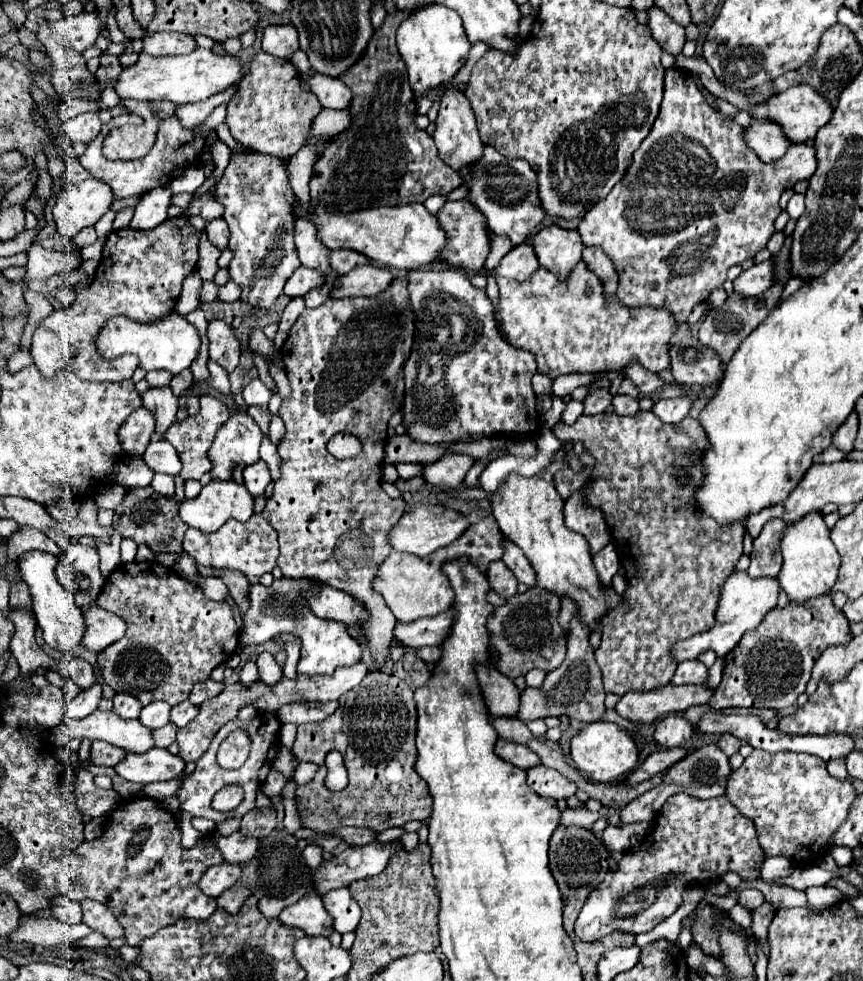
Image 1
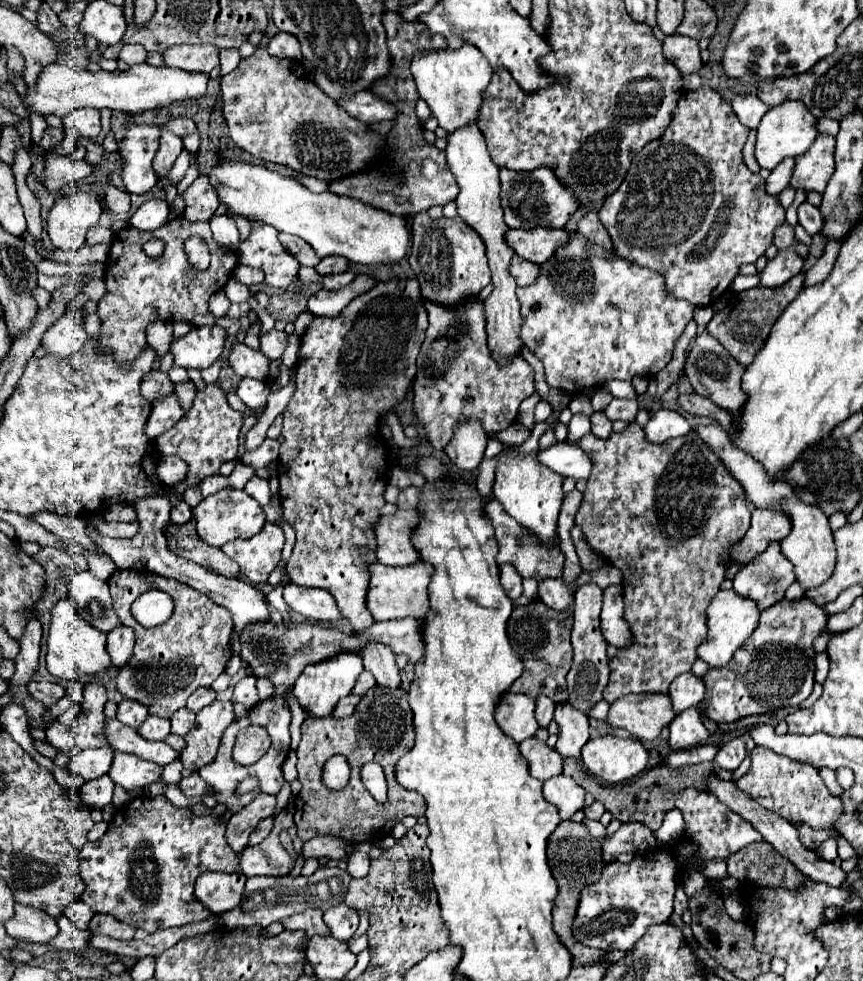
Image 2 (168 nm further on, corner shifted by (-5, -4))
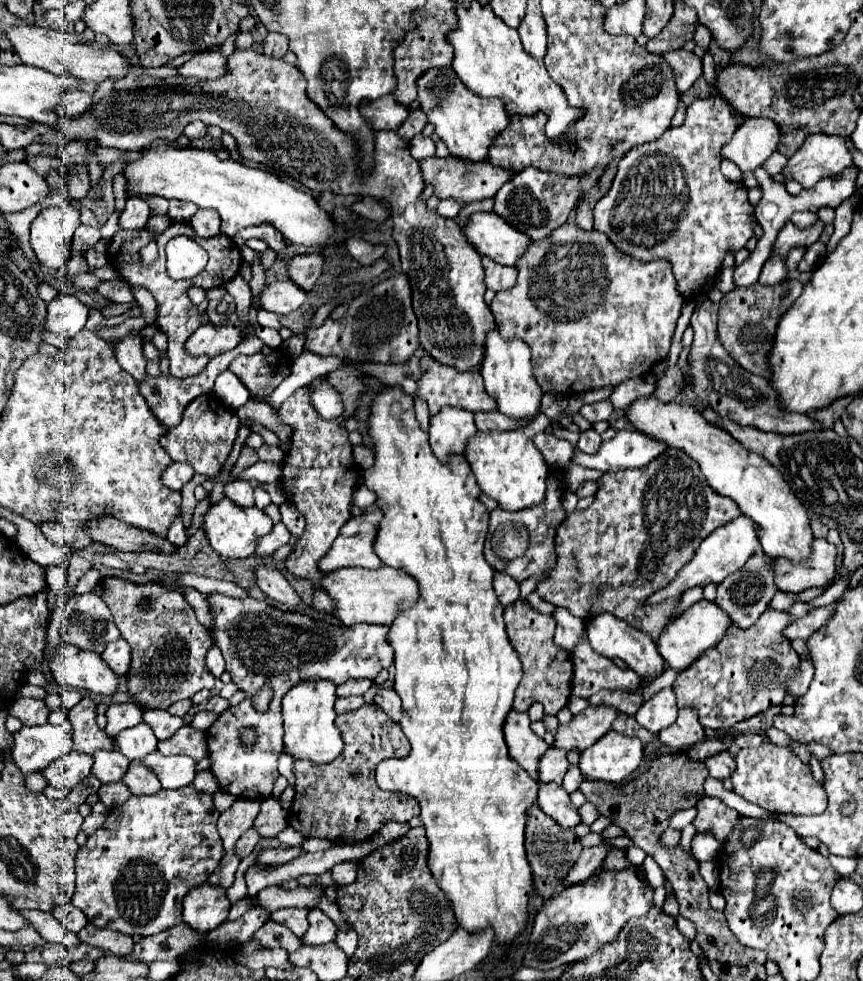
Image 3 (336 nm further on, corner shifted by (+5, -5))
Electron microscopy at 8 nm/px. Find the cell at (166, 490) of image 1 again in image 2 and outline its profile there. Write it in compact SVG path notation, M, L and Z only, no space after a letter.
M178 501L176 503L176 507L172 507L172 523L176 523L176 525L182 525L182 523L188 523L192 519L192 515L190 515L190 505L188 503L184 503L184 501Z

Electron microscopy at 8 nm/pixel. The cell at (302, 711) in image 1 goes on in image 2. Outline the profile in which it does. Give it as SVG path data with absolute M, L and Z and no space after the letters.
M348 695L348 697L340 699L340 701L336 703L336 707L334 707L332 717L348 717L348 715L354 711L354 707L358 705L358 699L360 699L360 697L356 697L356 695Z

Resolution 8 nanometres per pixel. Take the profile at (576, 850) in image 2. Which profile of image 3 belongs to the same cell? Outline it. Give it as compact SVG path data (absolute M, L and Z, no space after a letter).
M538 804L528 808L524 844L526 844L526 856L528 856L528 864L532 868L536 892L548 900L552 894L556 894L556 888L560 888L560 880L564 878L564 872L568 872L568 868L572 868L572 864L576 862L576 856L580 856L582 844L574 832L560 828L560 824L556 824L556 820L546 816L538 808Z

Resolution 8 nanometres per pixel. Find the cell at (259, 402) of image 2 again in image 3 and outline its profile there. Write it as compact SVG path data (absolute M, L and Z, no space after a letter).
M224 370L216 382L214 382L214 396L224 404L228 406L230 410L238 410L240 406L244 406L250 398L250 394L246 392L244 384L230 372L230 370Z

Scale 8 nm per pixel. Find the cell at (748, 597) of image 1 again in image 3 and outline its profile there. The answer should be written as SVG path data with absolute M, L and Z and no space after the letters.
M700 600L692 608L688 608L678 620L670 622L668 628L662 630L662 634L658 636L658 652L670 668L684 670L688 668L688 664L700 658L700 652L712 648L712 644L718 644L720 636L724 636L728 626L728 616L724 616L724 612L720 612L714 602Z

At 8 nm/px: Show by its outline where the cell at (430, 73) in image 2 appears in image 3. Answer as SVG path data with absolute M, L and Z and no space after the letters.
M432 68L424 72L418 80L418 100L420 108L428 116L428 122L436 126L438 138L448 146L450 156L470 162L488 160L488 148L510 122L504 100L486 100L476 96L452 68Z

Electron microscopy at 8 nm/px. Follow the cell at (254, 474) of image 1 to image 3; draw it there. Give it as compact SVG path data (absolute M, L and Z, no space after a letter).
M236 480L236 482L230 482L230 484L224 486L224 496L230 502L234 502L234 504L238 504L242 508L248 508L248 506L254 504L254 496L252 494L254 494L252 486L248 482L242 482L242 480Z

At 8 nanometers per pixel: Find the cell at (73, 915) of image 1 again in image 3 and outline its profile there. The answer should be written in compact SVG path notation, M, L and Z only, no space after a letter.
M64 904L64 906L56 908L54 918L70 932L80 932L88 924L88 918L84 916L84 912L74 908L72 904Z

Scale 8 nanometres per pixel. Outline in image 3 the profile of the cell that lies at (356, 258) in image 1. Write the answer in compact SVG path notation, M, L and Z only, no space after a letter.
M312 252L312 254L296 254L290 264L288 264L288 276L290 280L302 288L302 290L312 290L314 282L318 280L320 272L322 272L322 254Z

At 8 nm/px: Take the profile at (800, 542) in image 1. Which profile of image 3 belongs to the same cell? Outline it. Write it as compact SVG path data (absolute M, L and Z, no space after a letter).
M642 396L626 408L626 418L634 430L644 432L668 448L682 450L686 456L698 462L708 486L712 486L712 490L720 496L732 498L738 504L740 514L754 520L760 546L768 556L784 556L792 562L800 562L810 556L814 536L810 530L808 512L804 512L800 500L796 500L794 492L788 488L788 484L784 484L784 478L768 460L738 444L720 426L706 422L692 404L660 402L654 396Z

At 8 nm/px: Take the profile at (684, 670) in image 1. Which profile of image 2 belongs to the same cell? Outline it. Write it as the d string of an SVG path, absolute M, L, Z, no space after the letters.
M684 673L678 679L674 679L668 693L672 697L674 711L680 713L680 711L684 711L688 707L698 705L706 695L706 687L702 683L702 677L696 677L694 673Z

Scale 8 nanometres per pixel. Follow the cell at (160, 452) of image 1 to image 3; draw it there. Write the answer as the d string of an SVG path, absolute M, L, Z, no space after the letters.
M174 462L170 468L162 472L162 480L170 490L182 490L194 476L194 468L190 464Z

